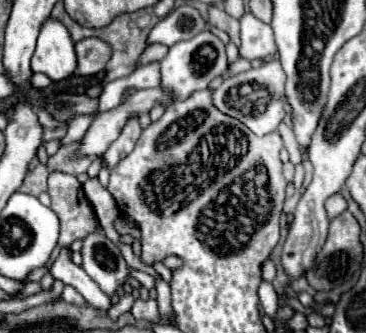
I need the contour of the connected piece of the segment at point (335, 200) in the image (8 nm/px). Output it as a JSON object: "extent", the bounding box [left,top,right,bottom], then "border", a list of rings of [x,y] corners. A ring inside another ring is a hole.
{"extent":[325,193,347,219],"border":[[[337,193],[337,195],[331,195],[327,201],[325,201],[325,211],[327,211],[327,217],[329,219],[335,219],[337,215],[341,215],[343,211],[347,209],[347,201]]]}

